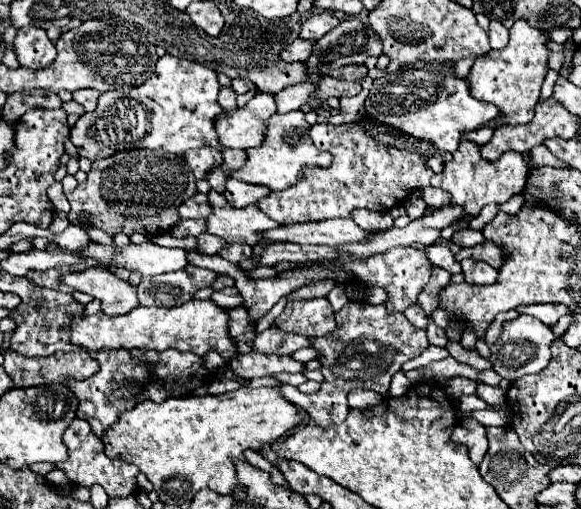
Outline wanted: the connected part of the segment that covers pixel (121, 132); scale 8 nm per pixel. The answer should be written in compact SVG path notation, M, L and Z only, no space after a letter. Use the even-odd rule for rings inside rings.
M166 54L166 56L158 58L152 78L148 78L142 86L130 88L126 92L122 92L122 90L104 92L98 98L96 110L82 114L78 118L78 122L72 126L70 140L76 146L78 154L88 160L108 158L116 150L130 150L130 148L152 148L152 150L182 154L190 148L200 148L202 144L210 144L212 148L218 148L222 152L224 148L218 144L216 130L214 130L214 116L224 112L218 104L218 90L220 90L220 84L216 80L214 70L210 70L198 62Z

